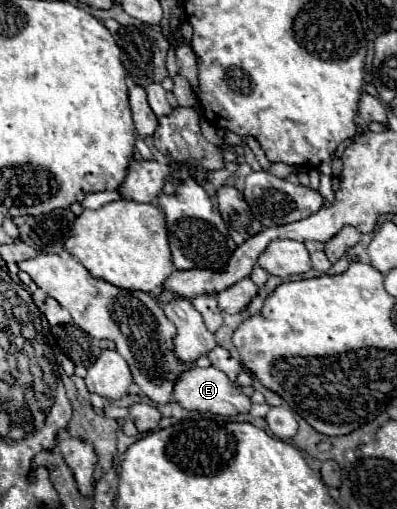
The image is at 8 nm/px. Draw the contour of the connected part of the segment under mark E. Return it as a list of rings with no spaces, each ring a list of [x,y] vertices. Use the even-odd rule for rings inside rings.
[[[197,365],[189,367],[179,377],[179,383],[175,383],[175,399],[185,409],[211,411],[215,415],[227,415],[227,417],[247,413],[251,409],[251,399],[241,391],[241,387],[237,383],[231,383],[229,377],[223,371],[215,369],[215,367],[207,367],[207,369],[201,369]]]

